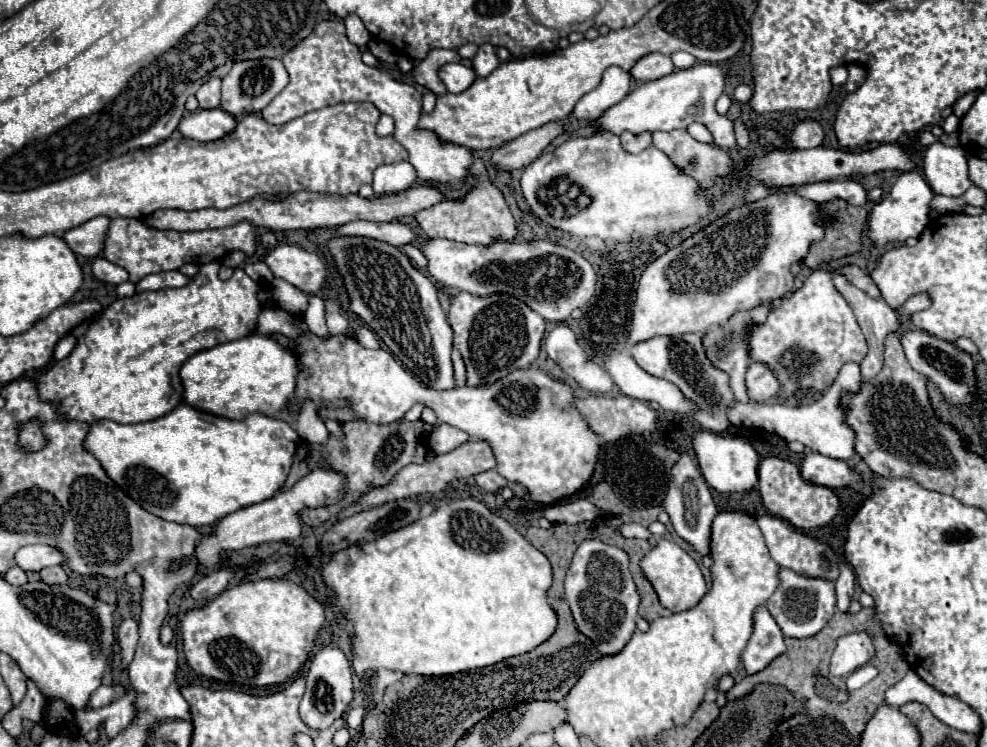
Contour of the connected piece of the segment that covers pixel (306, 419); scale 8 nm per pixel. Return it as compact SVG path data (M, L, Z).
M306 402L304 410L298 414L298 422L296 422L296 432L302 440L308 442L316 442L316 444L324 444L324 440L328 440L328 430L324 426L324 422L318 420L316 414L316 406L312 402Z

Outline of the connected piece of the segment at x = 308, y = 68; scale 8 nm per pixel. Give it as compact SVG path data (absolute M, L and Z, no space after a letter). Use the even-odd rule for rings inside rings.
M326 20L318 22L314 32L302 40L294 50L290 50L284 58L284 68L290 74L288 86L262 110L262 116L268 124L286 124L306 112L334 106L340 102L372 102L382 114L394 118L396 130L394 138L408 150L410 164L416 168L418 178L430 182L434 186L450 184L458 188L464 180L470 164L472 154L458 144L448 140L440 140L432 130L418 128L422 116L422 94L416 86L392 80L384 70L366 66L360 60L358 46L350 44L344 32L344 24L340 20Z

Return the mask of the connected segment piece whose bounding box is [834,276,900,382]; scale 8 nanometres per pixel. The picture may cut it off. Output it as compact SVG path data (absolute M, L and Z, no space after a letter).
M834 276L834 284L838 288L838 292L848 300L848 304L852 306L854 314L856 314L856 320L862 328L862 334L866 336L866 342L868 342L868 354L866 358L862 360L860 368L862 368L862 380L868 382L868 380L874 380L880 372L880 368L884 368L884 336L890 336L892 332L898 332L900 330L900 320L898 320L898 314L882 300L882 298L870 298L866 296L862 290L858 290L856 286L848 284L844 280L844 276Z

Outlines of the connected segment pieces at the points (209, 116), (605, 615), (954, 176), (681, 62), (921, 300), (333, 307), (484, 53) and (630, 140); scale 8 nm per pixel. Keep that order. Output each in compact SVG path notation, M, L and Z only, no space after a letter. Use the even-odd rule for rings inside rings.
M222 108L196 110L182 118L178 130L186 138L192 138L192 140L214 142L236 130L236 118L228 112L224 112Z
M584 540L564 578L566 602L572 608L576 626L582 634L594 640L600 654L616 654L636 630L640 596L630 574L630 556L618 546L602 540Z
M932 144L924 152L924 174L934 194L960 198L968 188L968 162L962 148Z
M674 52L672 54L672 62L678 70L684 70L684 68L692 68L696 64L696 58L688 52Z
M916 294L916 296L908 298L900 308L896 308L896 312L900 314L902 322L910 322L910 318L912 318L914 312L926 310L928 306L930 306L930 298L926 294Z
M326 300L326 324L330 334L344 334L346 332L346 318L338 312L340 304L336 300Z
M482 44L476 52L476 56L472 58L472 68L474 68L476 76L488 76L498 64L500 62L496 56L496 48L492 44Z
M624 132L624 134L620 136L620 140L622 140L622 148L624 148L626 152L630 152L630 154L640 154L644 148L648 148L648 146L652 144L652 136L650 136L648 132L638 134L638 136L634 136L634 134L630 134L630 132Z

